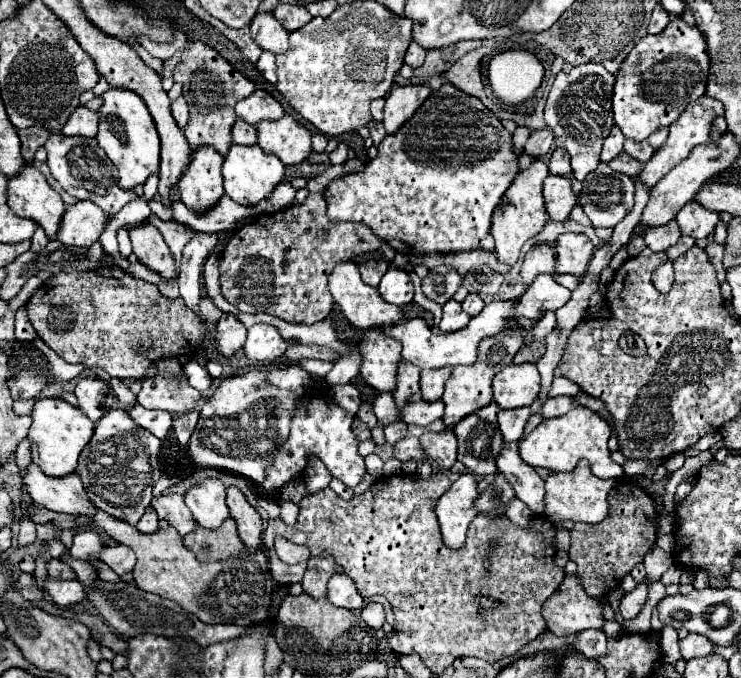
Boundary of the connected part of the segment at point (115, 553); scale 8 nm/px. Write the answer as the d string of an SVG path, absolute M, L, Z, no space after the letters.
M125 545L107 547L101 555L101 561L105 561L117 575L125 575L131 573L135 567L135 553Z

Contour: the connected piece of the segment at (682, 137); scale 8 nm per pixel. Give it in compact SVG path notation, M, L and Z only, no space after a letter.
M703 95L699 97L695 103L689 103L685 107L685 111L673 121L673 125L669 125L669 139L667 143L645 163L645 169L639 173L639 179L643 183L647 183L649 187L653 187L659 179L663 179L679 161L683 161L689 151L699 145L699 143L707 143L709 141L709 127L711 127L711 121L719 115L725 115L725 107L721 101L717 99L711 99L709 95Z

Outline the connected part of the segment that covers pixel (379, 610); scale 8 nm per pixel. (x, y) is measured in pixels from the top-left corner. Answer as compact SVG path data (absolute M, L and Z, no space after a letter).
M369 603L363 607L361 611L361 617L363 621L373 627L373 629L379 629L383 623L385 623L385 613L383 613L383 605L381 603Z

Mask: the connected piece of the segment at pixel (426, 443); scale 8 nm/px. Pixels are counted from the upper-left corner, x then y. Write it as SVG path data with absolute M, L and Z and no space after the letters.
M443 429L439 433L425 431L421 435L421 447L425 451L425 459L437 465L439 469L449 469L455 463L457 437L449 429Z

